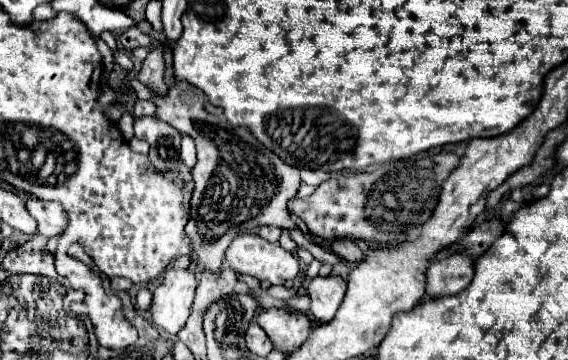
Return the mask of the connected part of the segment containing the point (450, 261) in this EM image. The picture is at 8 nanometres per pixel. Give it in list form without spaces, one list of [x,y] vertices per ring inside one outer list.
[[[451,254],[441,260],[433,260],[425,276],[425,294],[429,298],[453,296],[465,290],[473,276],[473,260],[469,256]]]

